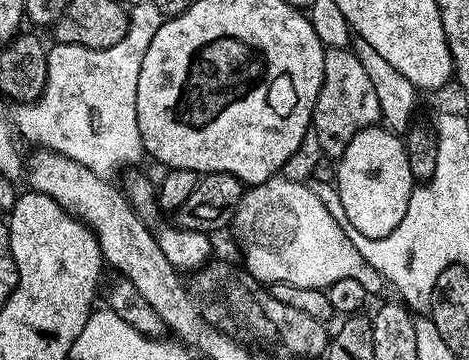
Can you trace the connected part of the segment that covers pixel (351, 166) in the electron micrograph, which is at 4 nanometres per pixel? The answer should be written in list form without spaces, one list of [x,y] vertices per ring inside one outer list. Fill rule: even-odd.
[[[372,124],[357,130],[335,165],[334,184],[338,191],[338,199],[342,199],[346,219],[350,219],[350,223],[354,223],[355,229],[362,231],[362,235],[366,235],[370,239],[390,235],[390,231],[394,231],[394,227],[398,227],[398,223],[402,223],[402,215],[406,215],[406,203],[410,203],[410,195],[414,188],[405,142],[383,124]]]

